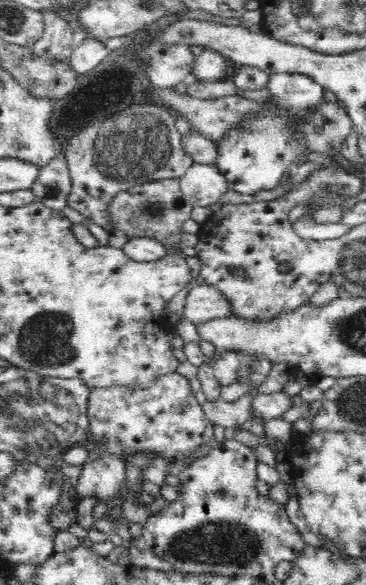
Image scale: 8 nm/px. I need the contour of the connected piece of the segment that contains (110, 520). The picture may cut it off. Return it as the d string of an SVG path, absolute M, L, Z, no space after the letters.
M178 372L157 376L147 385L128 383L92 387L87 400L87 417L90 425L87 439L94 442L96 458L82 468L76 492L82 499L95 497L108 502L106 516L96 520L92 528L110 536L115 534L115 520L128 523L120 511L125 500L118 495L126 481L128 457L146 452L154 458L184 460L215 437L215 424L206 418L188 378Z

